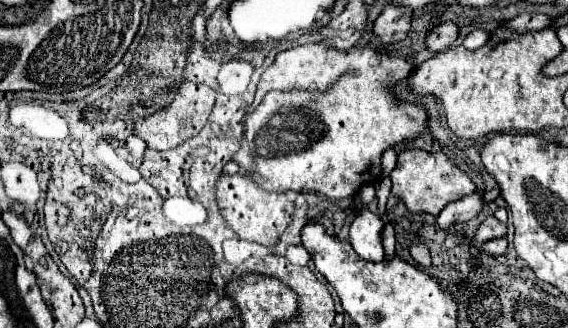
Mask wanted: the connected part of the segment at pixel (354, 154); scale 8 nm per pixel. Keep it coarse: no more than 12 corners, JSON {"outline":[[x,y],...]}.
{"outline":[[362,51],[328,91],[270,91],[248,115],[250,179],[354,195],[424,131],[388,87],[408,59]]}

